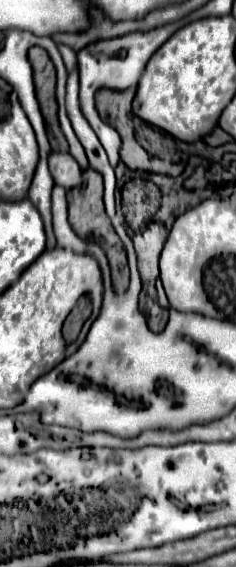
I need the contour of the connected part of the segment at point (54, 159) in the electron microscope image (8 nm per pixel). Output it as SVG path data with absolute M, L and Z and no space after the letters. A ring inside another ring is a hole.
M52 152L50 158L48 158L48 164L50 164L52 178L58 186L64 186L66 190L70 190L70 188L76 188L82 182L82 170L70 154Z

